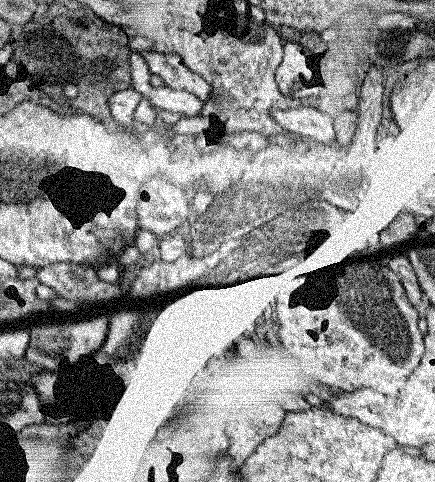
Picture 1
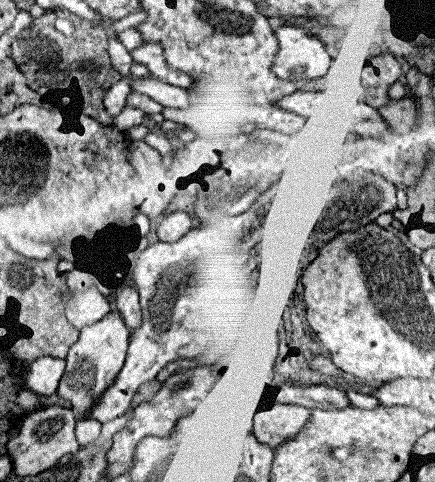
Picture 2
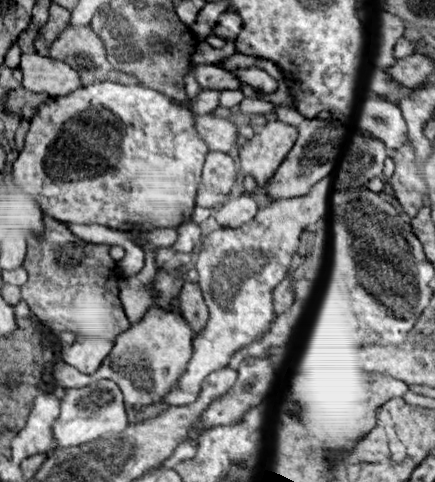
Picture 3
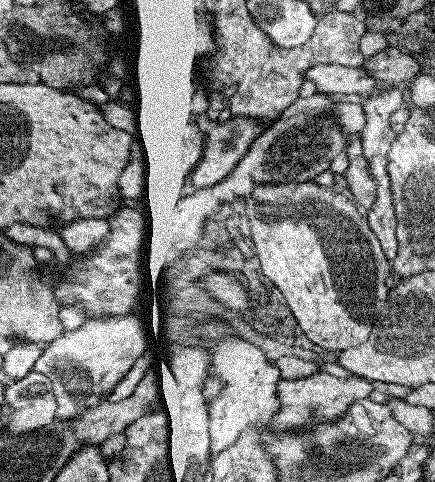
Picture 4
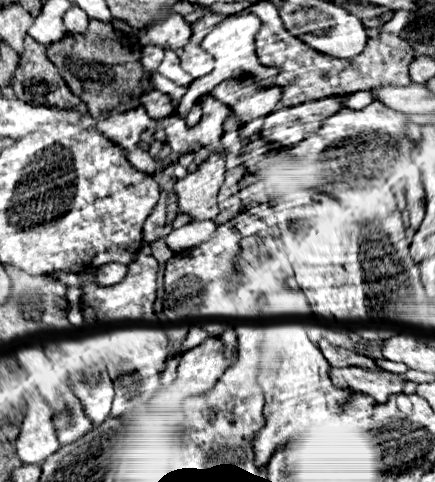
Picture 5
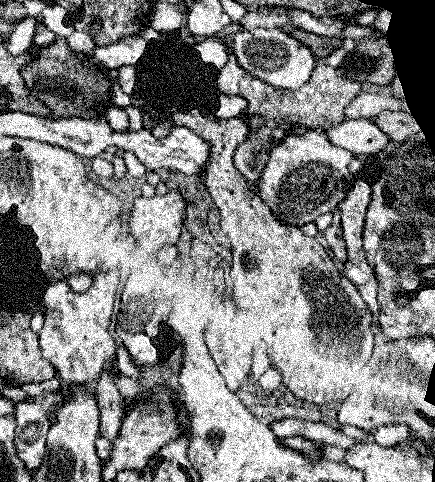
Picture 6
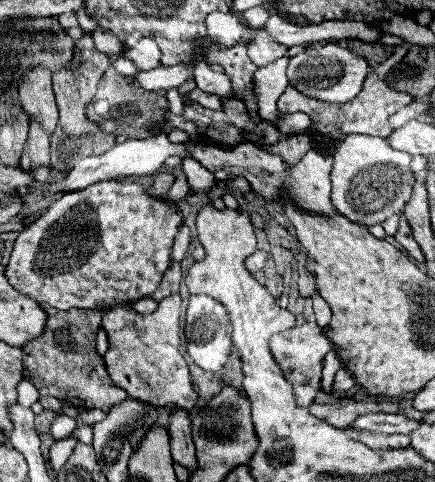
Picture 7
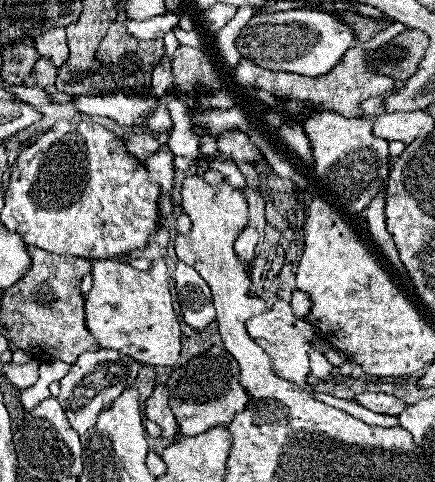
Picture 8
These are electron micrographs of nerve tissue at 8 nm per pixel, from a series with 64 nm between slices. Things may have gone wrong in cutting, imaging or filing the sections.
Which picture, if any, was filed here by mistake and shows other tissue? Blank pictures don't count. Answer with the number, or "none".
none

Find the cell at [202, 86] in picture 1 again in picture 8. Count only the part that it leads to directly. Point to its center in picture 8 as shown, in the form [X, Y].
[147, 30]

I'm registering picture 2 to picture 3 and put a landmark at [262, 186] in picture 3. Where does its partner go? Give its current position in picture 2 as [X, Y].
[202, 197]

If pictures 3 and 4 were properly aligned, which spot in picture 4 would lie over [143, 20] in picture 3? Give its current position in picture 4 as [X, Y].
[43, 20]

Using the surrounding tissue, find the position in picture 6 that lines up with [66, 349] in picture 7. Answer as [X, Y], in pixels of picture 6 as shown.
[2, 322]

